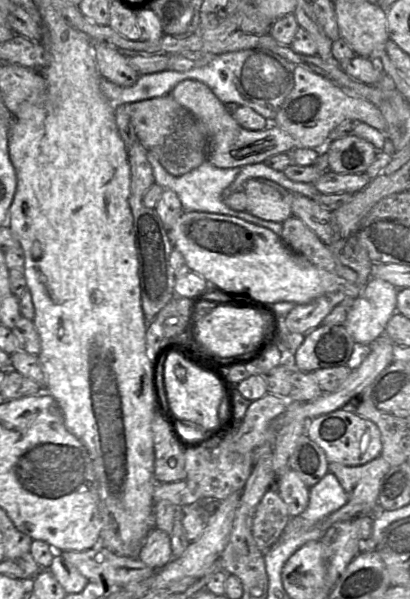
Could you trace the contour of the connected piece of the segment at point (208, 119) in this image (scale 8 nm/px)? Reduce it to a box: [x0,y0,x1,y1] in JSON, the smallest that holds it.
[170,80,295,169]

